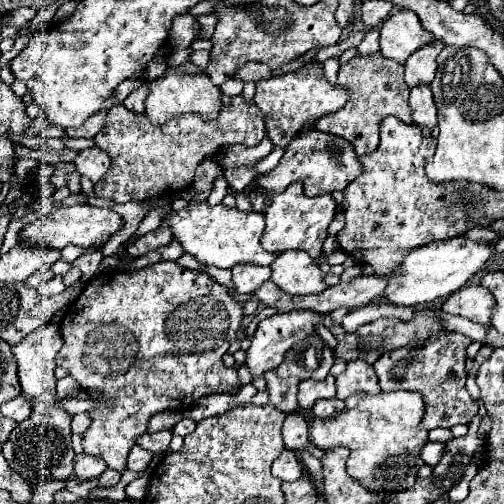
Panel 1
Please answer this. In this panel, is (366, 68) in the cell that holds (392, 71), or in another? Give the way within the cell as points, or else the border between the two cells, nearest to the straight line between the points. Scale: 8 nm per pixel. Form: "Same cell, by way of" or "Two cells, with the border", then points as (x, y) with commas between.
Same cell, by way of (380, 65)

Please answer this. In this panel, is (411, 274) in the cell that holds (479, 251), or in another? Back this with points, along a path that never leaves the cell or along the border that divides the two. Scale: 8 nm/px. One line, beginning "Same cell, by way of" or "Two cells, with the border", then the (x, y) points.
Same cell, by way of (453, 267)

